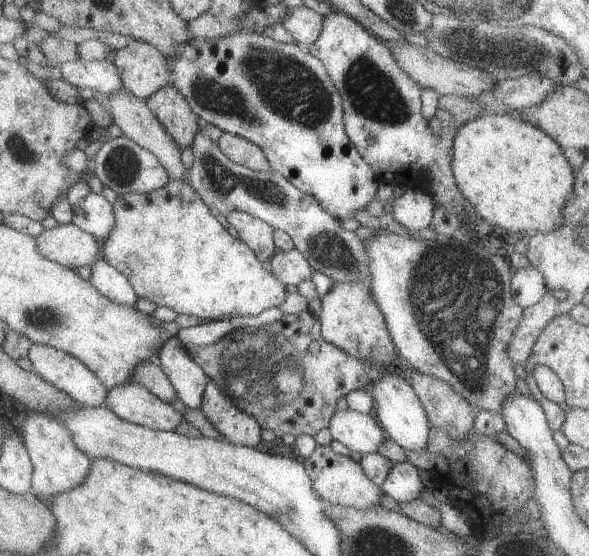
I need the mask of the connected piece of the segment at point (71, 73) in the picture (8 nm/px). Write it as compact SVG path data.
M105 60L64 62L60 65L62 77L80 90L85 87L104 95L116 95L125 89L115 61Z

